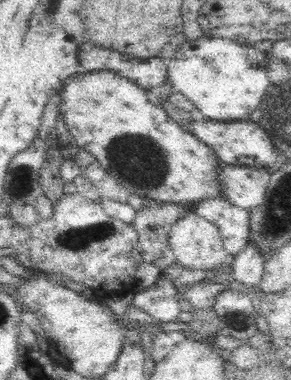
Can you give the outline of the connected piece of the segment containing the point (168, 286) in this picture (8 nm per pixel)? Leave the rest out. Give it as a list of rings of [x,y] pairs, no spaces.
[[[159,276],[150,287],[143,291],[136,290],[136,294],[132,293],[132,306],[145,310],[151,315],[154,322],[173,322],[179,320],[177,316],[181,312],[178,294],[178,287],[174,285],[174,281],[170,277]]]

